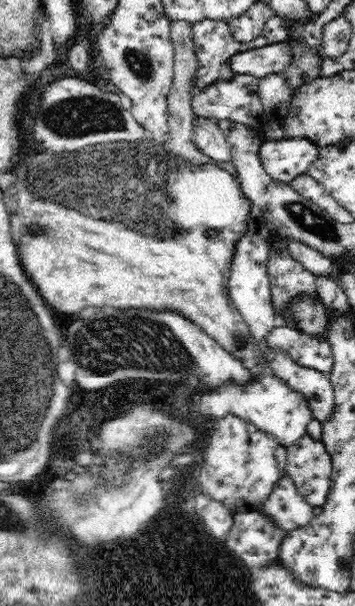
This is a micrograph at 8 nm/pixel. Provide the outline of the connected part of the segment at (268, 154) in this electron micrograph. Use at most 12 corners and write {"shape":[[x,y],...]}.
{"shape":[[265,140],[259,158],[271,178],[289,184],[308,173],[313,140]]}

